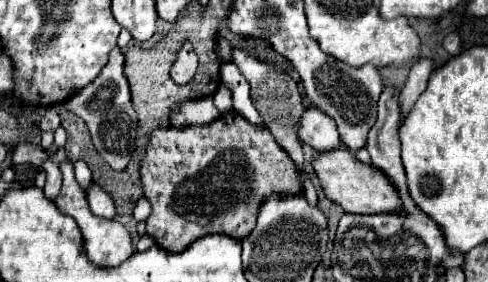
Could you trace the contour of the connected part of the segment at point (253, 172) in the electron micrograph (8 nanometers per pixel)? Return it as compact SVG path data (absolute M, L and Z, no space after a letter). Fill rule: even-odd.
M229 111L225 115L219 117L221 123L207 123L207 125L189 125L189 127L169 127L169 129L157 129L149 135L149 143L147 143L147 149L139 161L139 179L141 179L141 187L143 187L143 195L149 199L153 211L151 215L147 217L147 233L157 241L157 245L161 245L163 249L171 251L171 253L181 253L183 249L187 249L193 241L205 237L205 235L211 235L211 233L223 233L223 235L229 235L233 239L245 239L253 227L255 227L255 219L257 219L257 209L259 205L273 193L295 193L299 189L303 189L303 177L301 173L297 171L295 163L291 161L291 157L275 143L273 135L269 133L269 129L259 129L259 127L253 127L249 121L245 121L245 117L241 117L239 113L235 111Z

